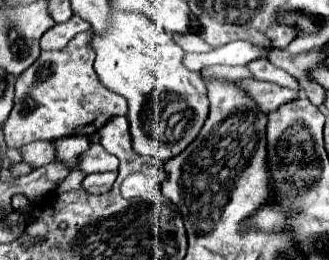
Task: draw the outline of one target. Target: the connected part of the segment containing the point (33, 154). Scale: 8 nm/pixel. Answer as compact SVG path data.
M33 141L25 147L21 147L19 151L23 155L23 163L31 165L33 169L43 167L53 161L53 143L49 143L49 141Z

